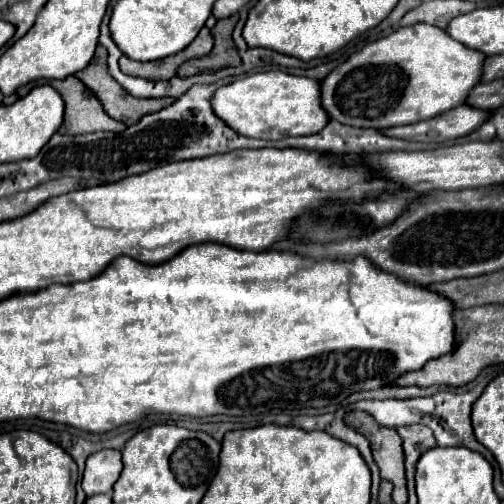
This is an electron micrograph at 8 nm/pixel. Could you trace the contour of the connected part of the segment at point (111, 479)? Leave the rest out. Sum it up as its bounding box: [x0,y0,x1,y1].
[81,450,123,496]

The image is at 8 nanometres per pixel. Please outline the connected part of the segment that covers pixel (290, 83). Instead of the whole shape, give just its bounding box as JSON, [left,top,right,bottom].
[211,70,327,140]

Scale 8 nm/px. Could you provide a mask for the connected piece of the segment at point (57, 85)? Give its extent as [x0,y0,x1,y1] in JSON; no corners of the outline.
[47,76,125,134]

